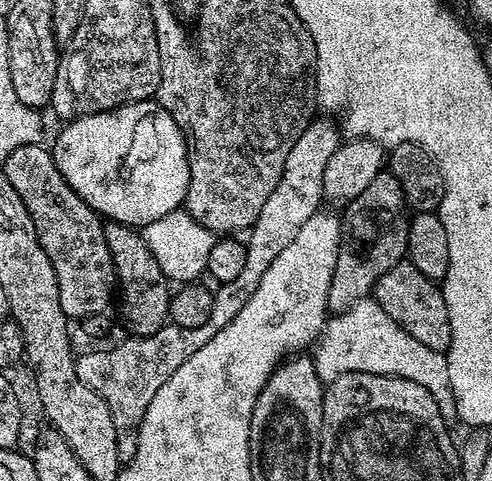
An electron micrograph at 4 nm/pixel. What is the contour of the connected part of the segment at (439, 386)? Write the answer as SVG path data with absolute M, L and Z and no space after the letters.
M375 298L359 300L350 306L350 310L329 315L315 345L314 359L318 378L325 382L351 372L410 378L410 382L418 382L418 386L430 390L444 420L452 422L457 419L447 355L430 350L430 346L422 346L418 338L406 334L406 330L402 330L402 326L378 306Z

